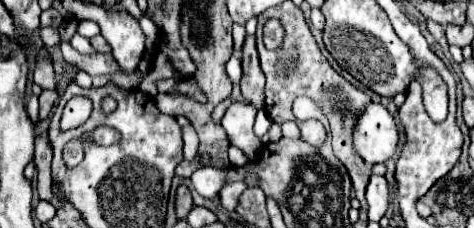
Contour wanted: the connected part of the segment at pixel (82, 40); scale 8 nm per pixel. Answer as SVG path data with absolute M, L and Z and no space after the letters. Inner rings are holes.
M75 33L75 35L73 35L71 45L73 45L73 49L77 49L77 51L79 51L79 53L83 53L83 55L95 55L95 53L97 53L97 51L93 49L91 41L87 41L87 37L81 37L79 33Z

